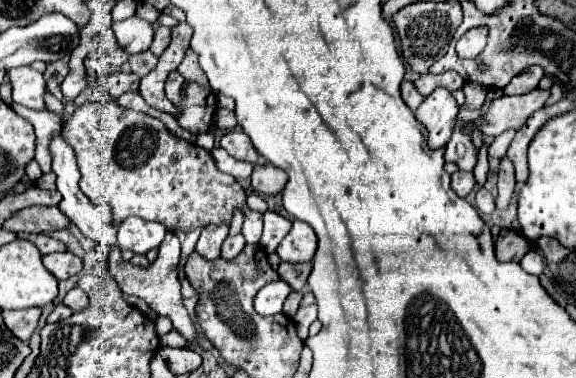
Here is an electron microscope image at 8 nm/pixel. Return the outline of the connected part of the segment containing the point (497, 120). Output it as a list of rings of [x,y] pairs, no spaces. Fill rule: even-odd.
[[[533,89],[527,95],[499,97],[491,103],[491,109],[485,115],[485,125],[481,127],[483,135],[493,139],[507,129],[521,129],[531,113],[541,109],[549,99],[549,91]]]

